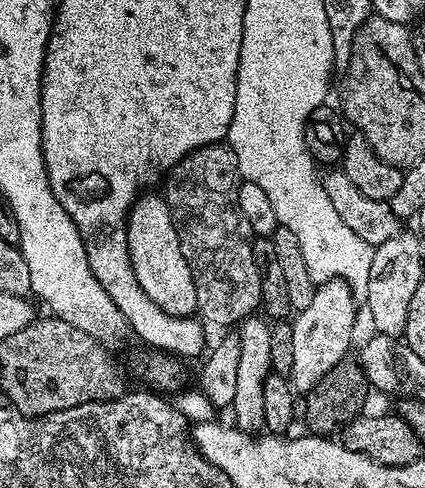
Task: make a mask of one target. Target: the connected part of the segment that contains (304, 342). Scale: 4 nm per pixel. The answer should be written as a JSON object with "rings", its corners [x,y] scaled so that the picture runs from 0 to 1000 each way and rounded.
{"rings":[[[800,574],[760,578],[746,588],[741,615],[732,615],[722,631],[696,637],[685,689],[685,791],[692,801],[727,801],[751,777],[769,770],[769,762],[779,762],[779,754],[788,754],[788,746],[814,740],[819,725],[812,723],[831,701],[831,666],[840,660],[840,627],[831,609],[835,596],[821,580]]]}

